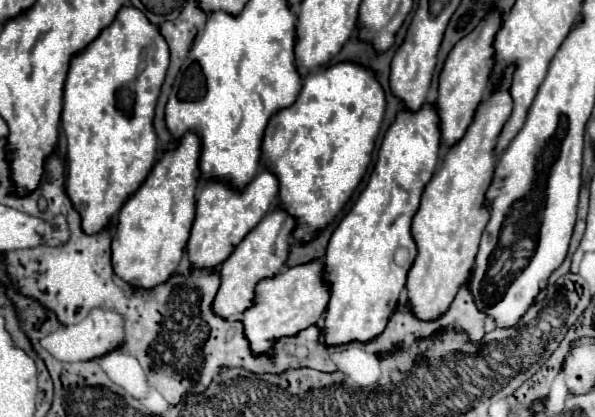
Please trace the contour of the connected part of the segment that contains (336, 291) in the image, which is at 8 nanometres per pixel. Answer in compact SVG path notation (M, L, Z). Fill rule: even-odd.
M424 104L418 112L400 110L382 140L366 188L334 230L324 256L322 278L330 290L324 318L324 340L328 344L370 342L384 332L416 258L410 222L420 206L420 192L434 176L438 162L440 130L436 110L430 104Z

